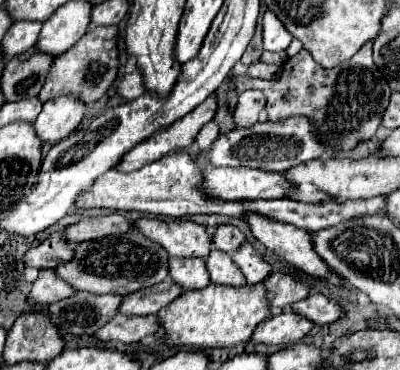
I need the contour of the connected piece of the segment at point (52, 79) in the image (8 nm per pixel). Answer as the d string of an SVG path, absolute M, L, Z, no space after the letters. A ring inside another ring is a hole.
M90 26L88 32L68 52L54 58L46 82L36 98L40 102L48 102L60 96L74 96L86 106L98 102L112 86L118 72L116 36L118 36L118 26Z

